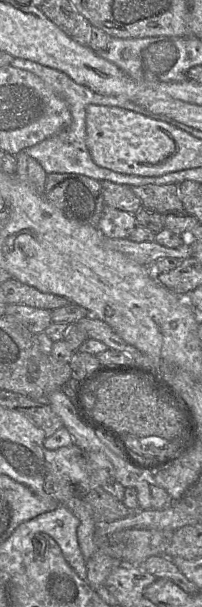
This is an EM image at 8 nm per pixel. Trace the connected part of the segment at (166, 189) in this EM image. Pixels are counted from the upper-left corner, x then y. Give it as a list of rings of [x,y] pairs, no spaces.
[[[146,184],[132,186],[131,189],[140,198],[143,206],[160,213],[184,209],[176,184]]]

